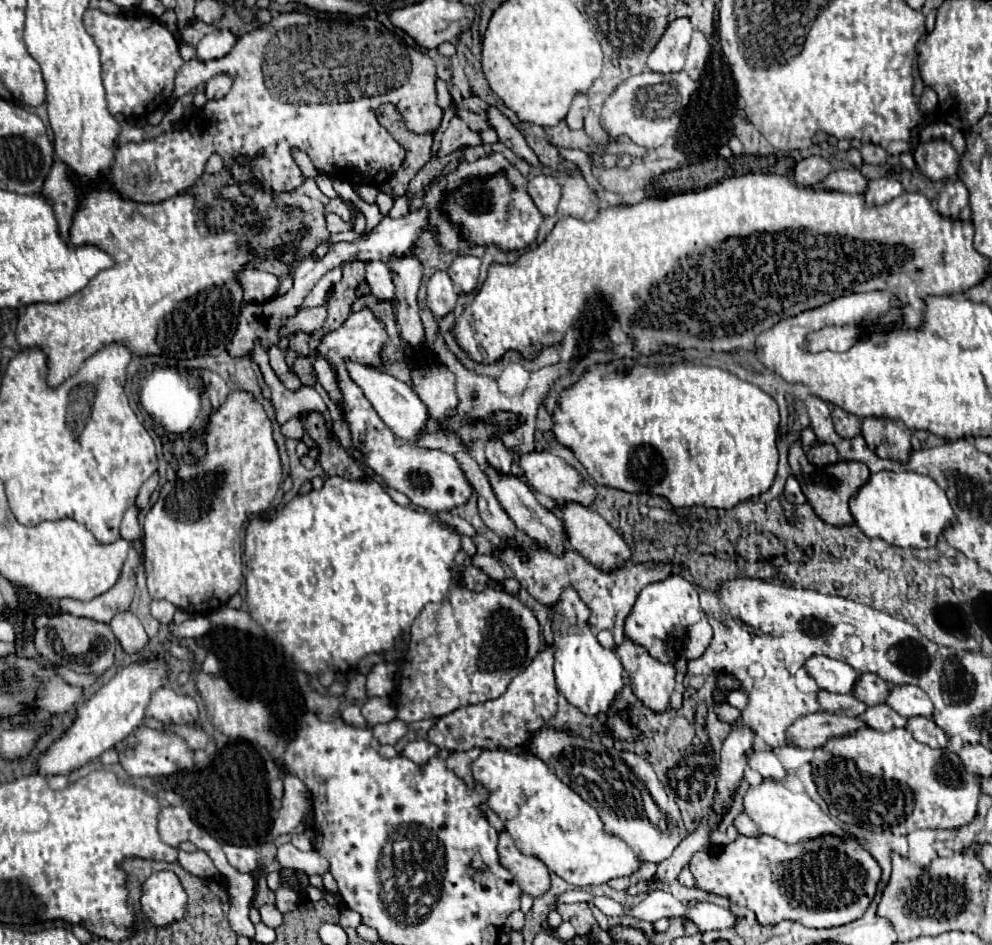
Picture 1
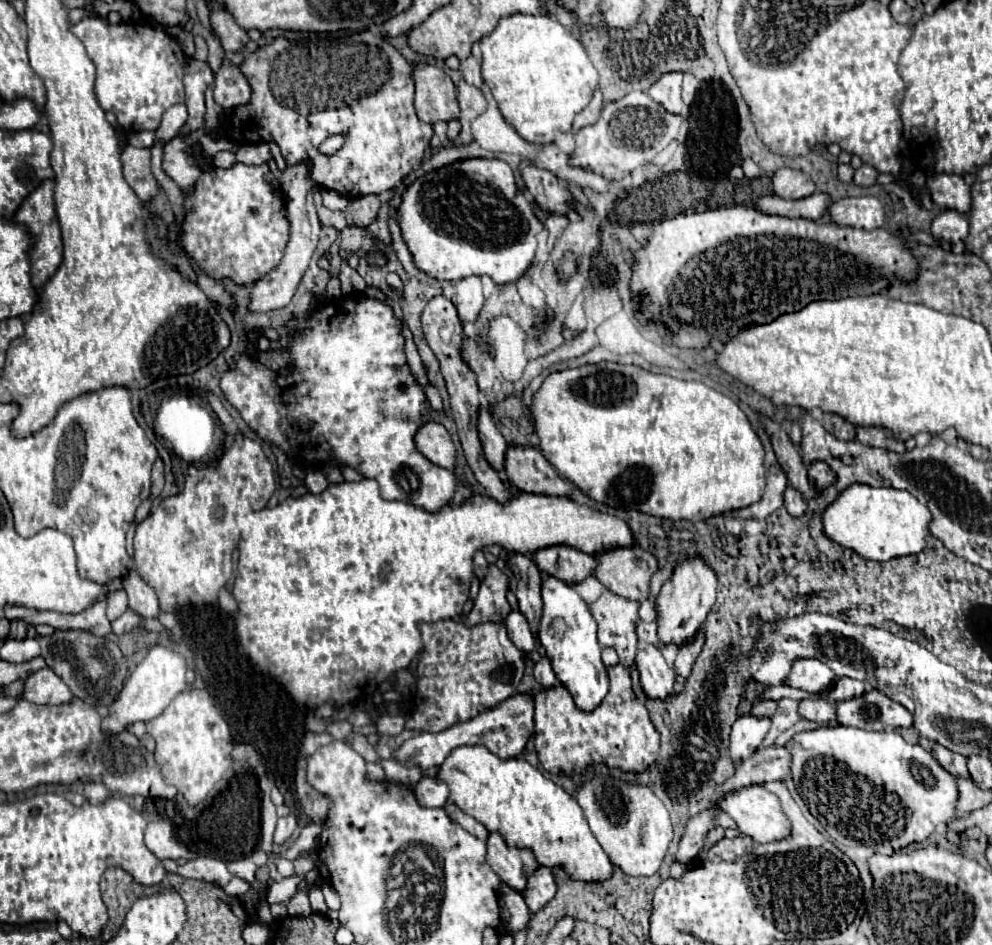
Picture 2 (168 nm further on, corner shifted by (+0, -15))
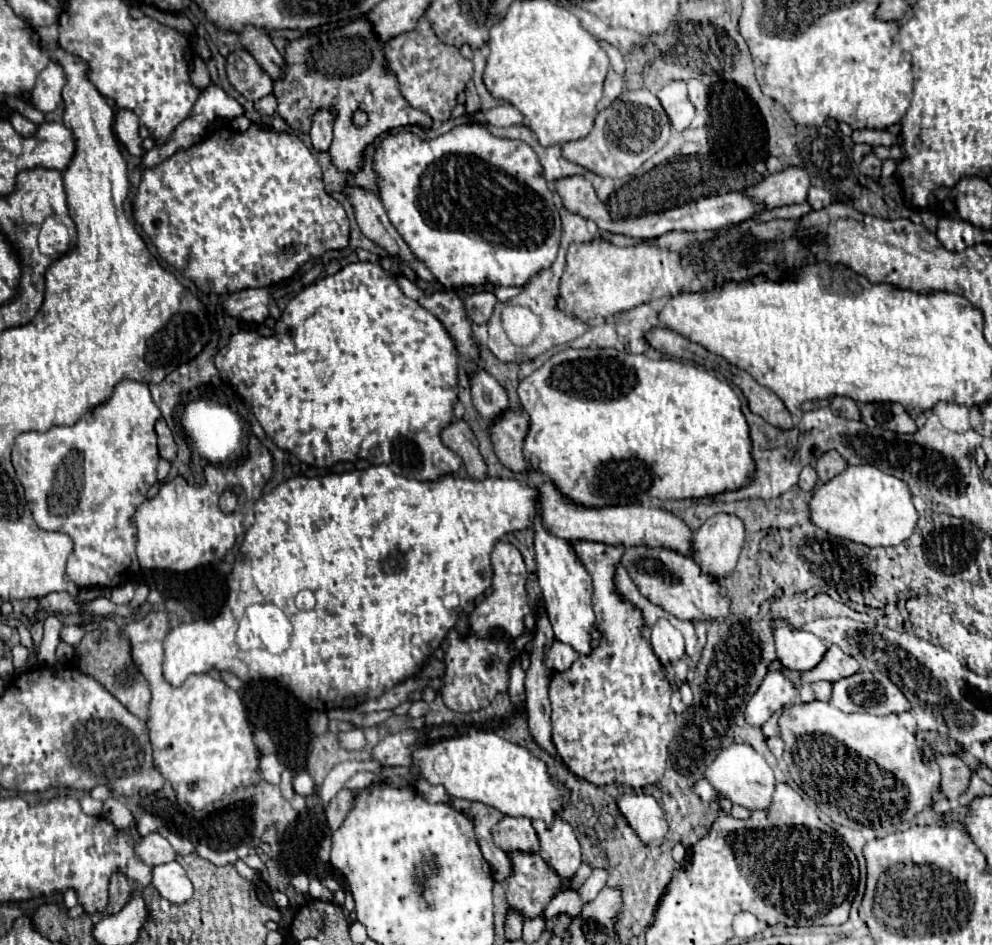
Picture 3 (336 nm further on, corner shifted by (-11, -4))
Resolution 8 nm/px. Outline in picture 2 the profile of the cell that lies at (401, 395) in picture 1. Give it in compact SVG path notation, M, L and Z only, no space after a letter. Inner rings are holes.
M427 421L419 425L415 433L415 447L431 463L441 465L449 471L455 469L455 447L447 429L441 423Z

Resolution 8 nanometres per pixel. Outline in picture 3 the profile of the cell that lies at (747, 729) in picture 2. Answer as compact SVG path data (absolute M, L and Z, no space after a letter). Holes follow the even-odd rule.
M768 672L758 692L750 698L746 706L746 716L750 724L762 726L774 712L780 712L784 704L790 704L798 696L798 686L788 680L782 672Z

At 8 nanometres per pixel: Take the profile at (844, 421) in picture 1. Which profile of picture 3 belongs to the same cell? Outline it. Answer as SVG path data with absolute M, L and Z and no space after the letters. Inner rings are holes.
M834 396L832 402L830 402L830 410L832 410L836 416L844 416L844 418L848 418L848 420L860 420L858 404L856 404L852 398Z

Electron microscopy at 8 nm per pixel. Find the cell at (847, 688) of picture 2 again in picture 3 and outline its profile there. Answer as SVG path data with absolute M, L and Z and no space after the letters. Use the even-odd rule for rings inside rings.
M828 644L828 650L822 656L822 660L818 662L818 666L814 666L812 670L802 674L802 682L804 684L818 682L818 680L836 682L844 676L856 674L858 670L860 670L860 664L856 662L856 658L852 658L850 654L844 654L836 644Z

